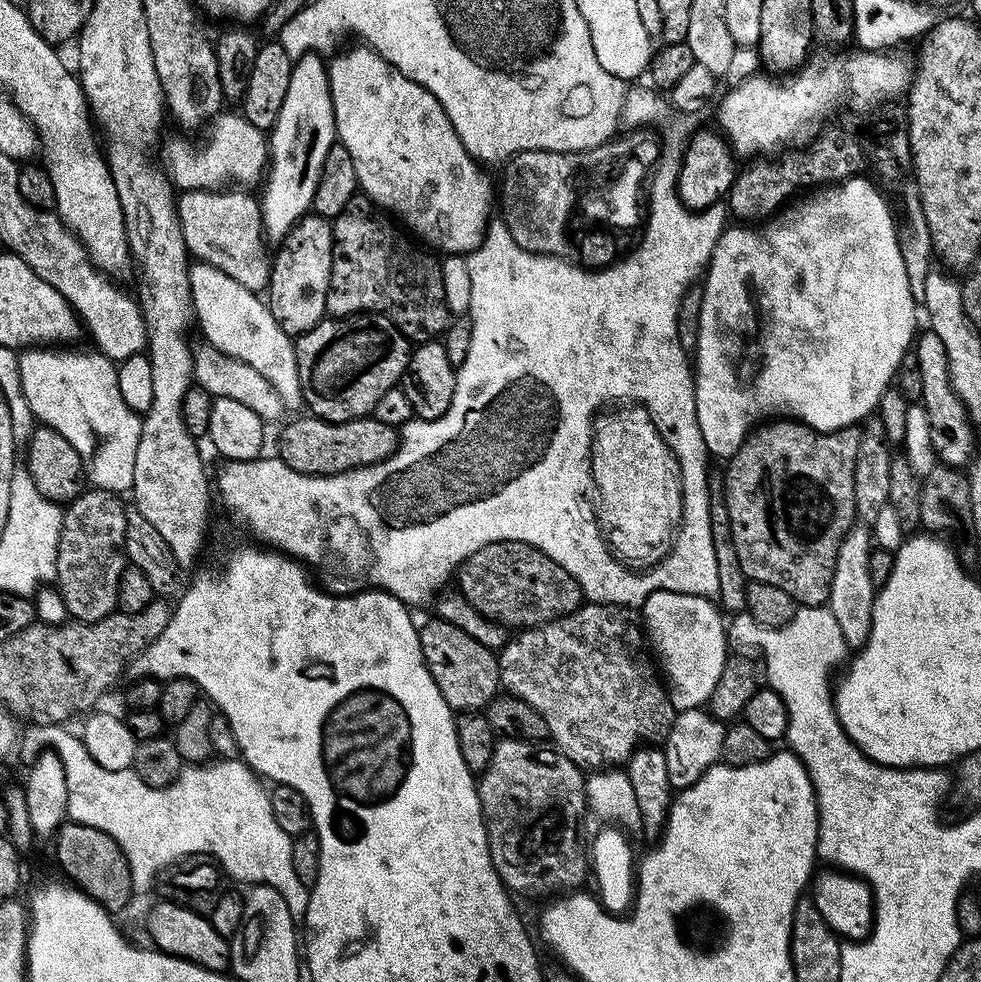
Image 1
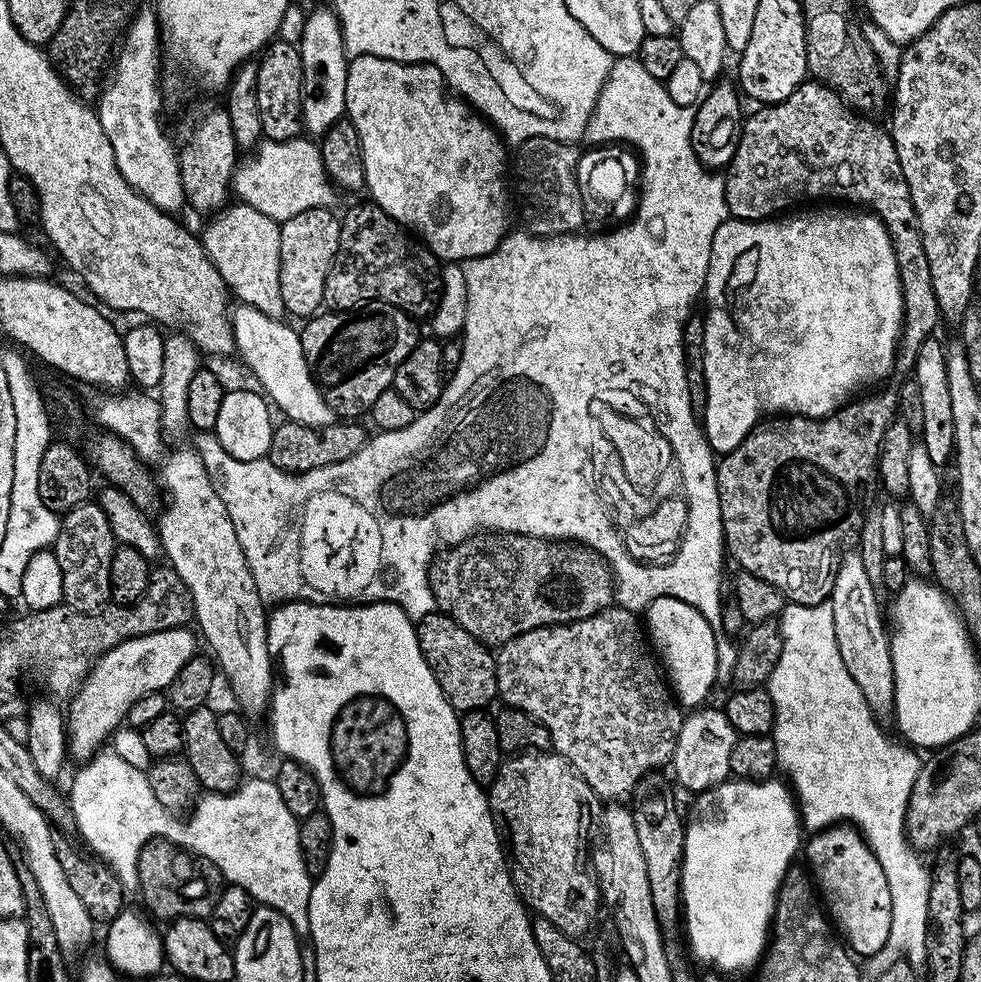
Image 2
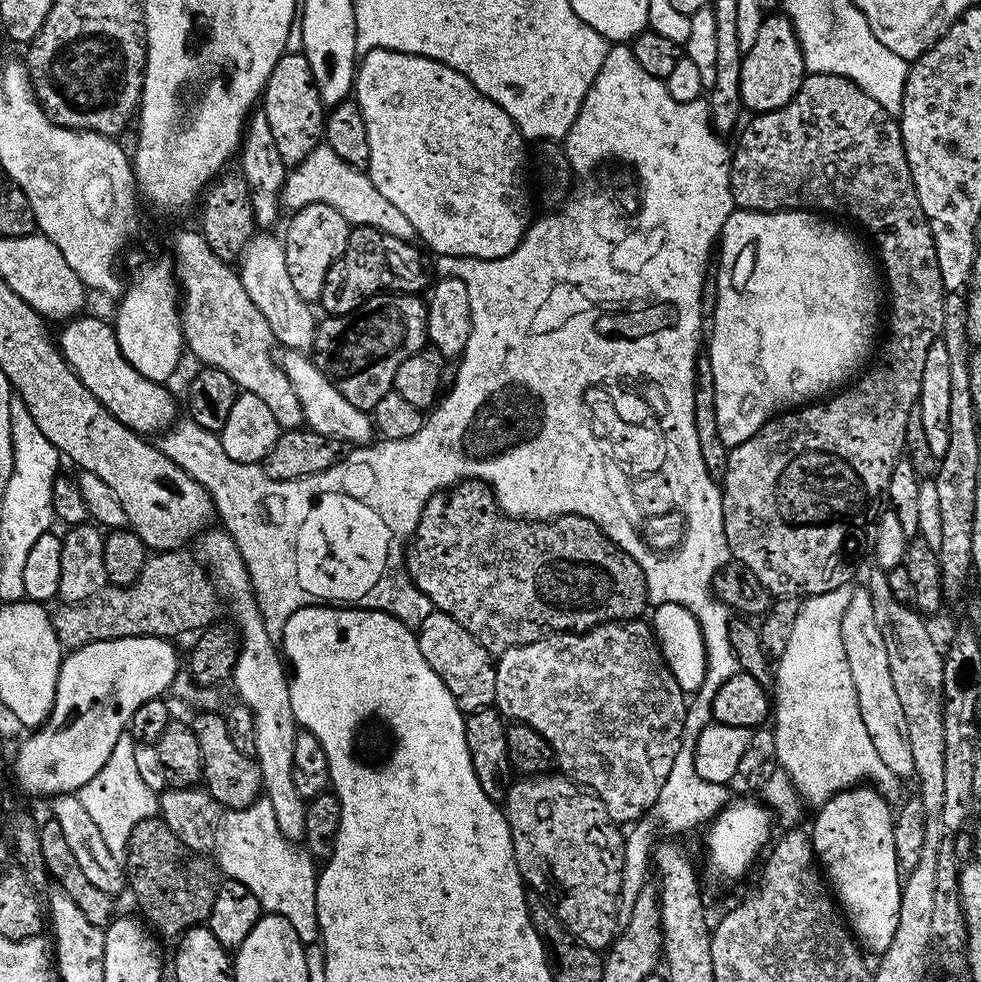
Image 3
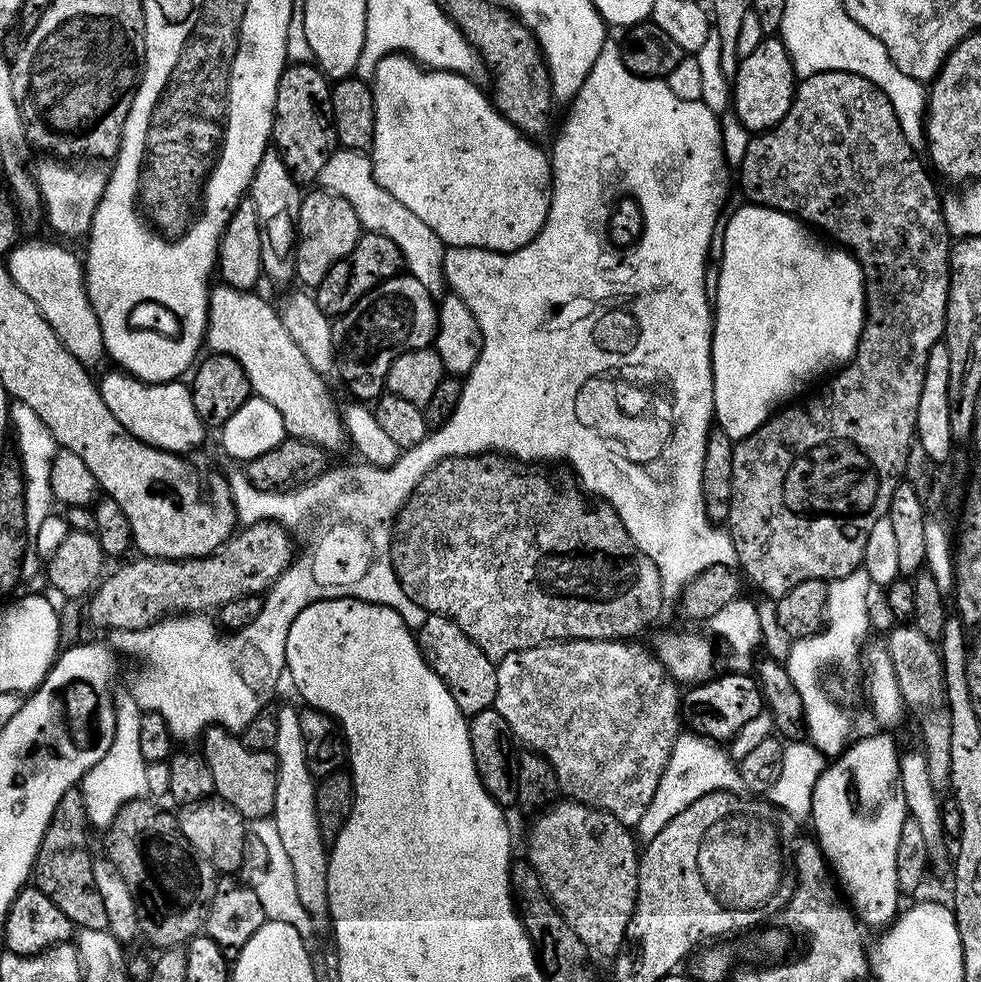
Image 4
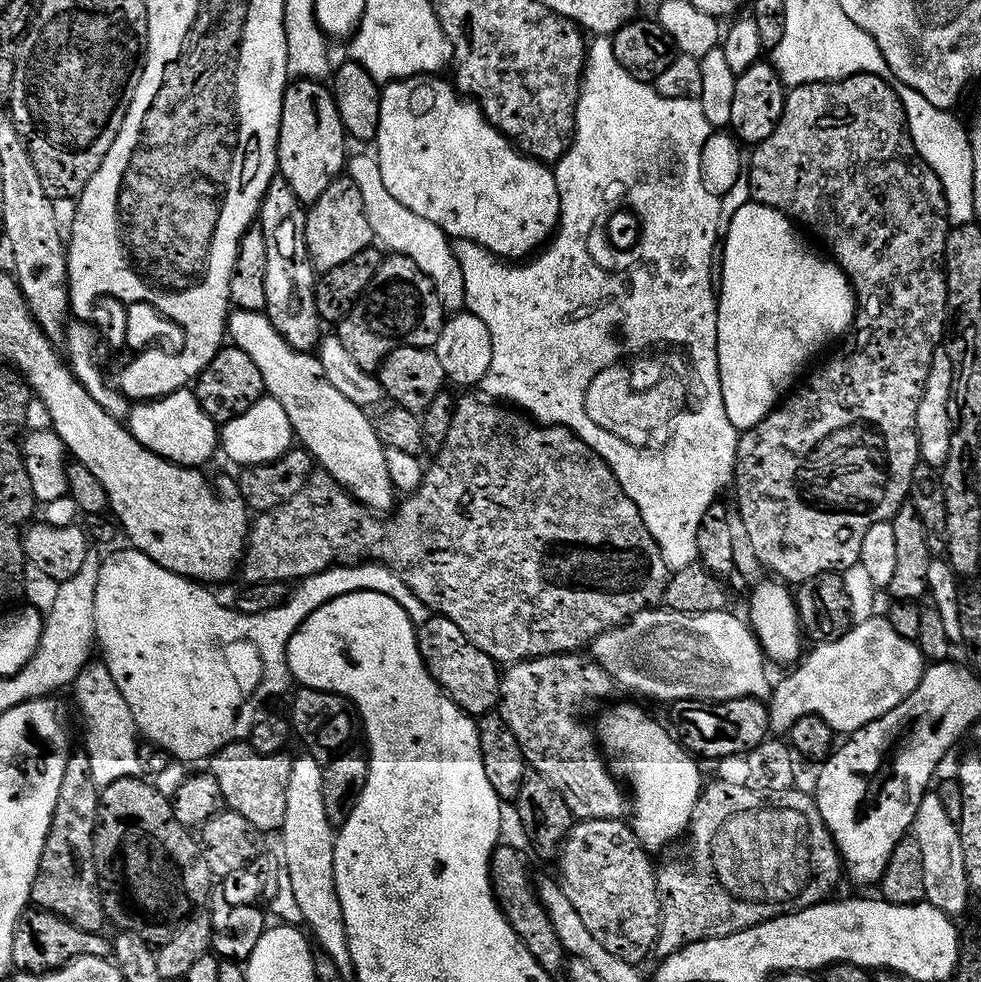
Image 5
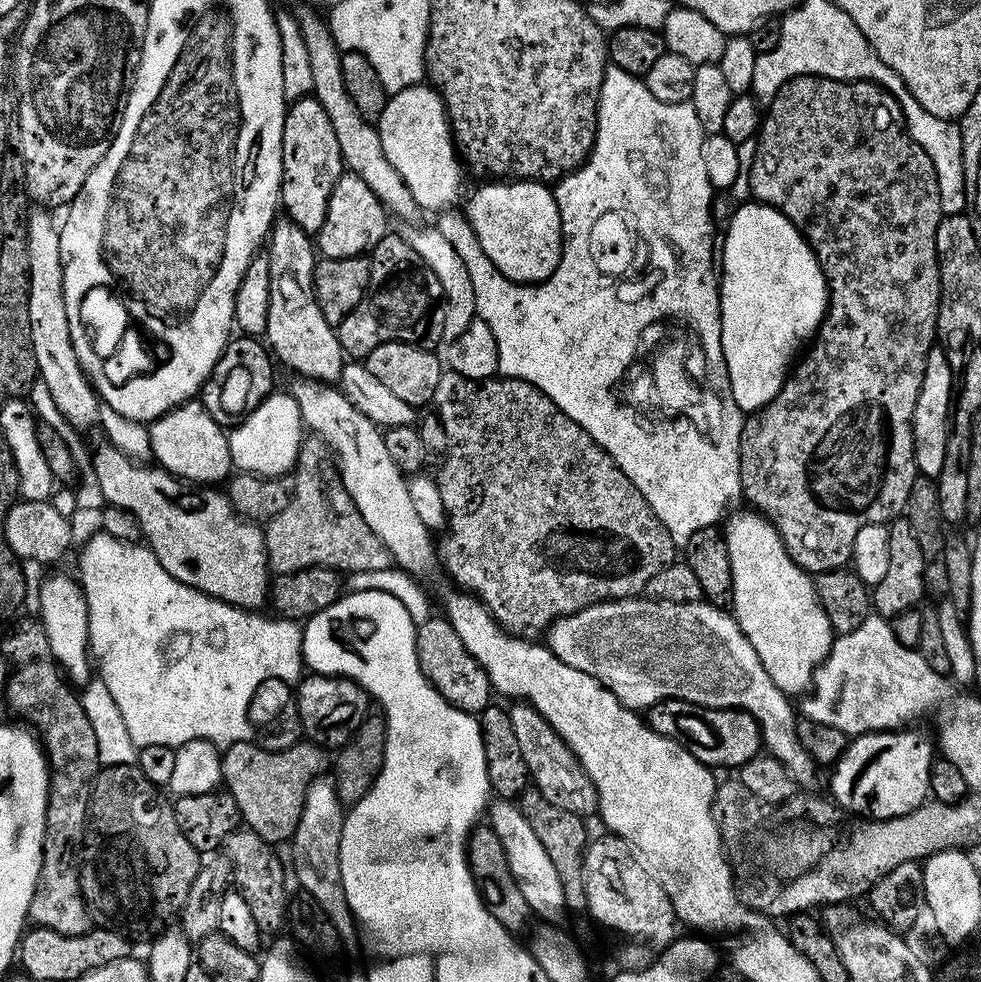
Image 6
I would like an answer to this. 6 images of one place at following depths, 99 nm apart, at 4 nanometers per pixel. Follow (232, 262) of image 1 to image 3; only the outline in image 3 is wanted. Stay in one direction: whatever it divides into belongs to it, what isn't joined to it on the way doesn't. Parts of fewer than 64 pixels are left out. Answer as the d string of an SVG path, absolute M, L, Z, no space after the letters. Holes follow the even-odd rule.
M272 234L253 235L238 257L238 275L242 286L246 286L246 294L250 294L250 302L254 302L254 306L262 310L262 318L270 322L275 343L285 344L283 347L293 352L307 353L316 337L318 316L312 313L313 305L309 301L298 298L290 282L281 237L268 235Z

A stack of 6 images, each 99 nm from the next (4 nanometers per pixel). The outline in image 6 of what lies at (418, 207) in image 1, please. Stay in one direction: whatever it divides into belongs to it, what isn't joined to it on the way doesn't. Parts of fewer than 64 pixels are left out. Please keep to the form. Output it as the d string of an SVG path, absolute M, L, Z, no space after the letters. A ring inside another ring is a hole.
M421 82L391 93L386 110L380 115L378 131L382 150L386 150L386 162L402 174L402 182L406 182L421 209L444 210L455 205L452 203L460 196L460 183L466 172L452 139L452 125L448 123L444 100L435 88ZM523 178L481 184L468 200L466 215L486 258L516 284L538 284L550 278L560 261L562 247L555 191L547 183Z

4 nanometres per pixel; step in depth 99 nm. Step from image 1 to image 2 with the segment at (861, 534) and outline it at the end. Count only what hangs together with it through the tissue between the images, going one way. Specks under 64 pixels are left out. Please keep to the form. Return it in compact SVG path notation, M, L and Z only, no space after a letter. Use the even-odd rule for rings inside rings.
M853 550L844 557L836 575L834 590L830 597L834 614L834 638L838 642L838 654L850 670L850 678L858 682L858 690L866 698L870 710L877 717L893 711L894 674L892 673L892 642L886 627L886 616L880 613L878 589L870 582L862 566L859 551Z

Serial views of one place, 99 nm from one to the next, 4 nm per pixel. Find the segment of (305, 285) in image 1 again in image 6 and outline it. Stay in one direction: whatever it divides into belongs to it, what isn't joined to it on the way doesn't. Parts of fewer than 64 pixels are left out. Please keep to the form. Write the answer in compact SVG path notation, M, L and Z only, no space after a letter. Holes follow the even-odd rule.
M346 170L338 178L338 182L334 182L334 190L330 190L326 222L322 222L320 231L315 233L315 247L326 260L364 256L371 253L383 236L389 235L388 219L384 203L377 198L374 190L370 190L370 186L366 186L366 182L358 178L358 174Z

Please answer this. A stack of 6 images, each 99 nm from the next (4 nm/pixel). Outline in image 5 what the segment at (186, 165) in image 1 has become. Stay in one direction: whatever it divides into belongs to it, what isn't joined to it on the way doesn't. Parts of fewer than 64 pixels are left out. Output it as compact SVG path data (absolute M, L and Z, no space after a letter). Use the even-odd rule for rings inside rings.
M360 152L357 156L349 155L346 160L346 174L358 186L362 194L362 204L366 206L366 218L370 221L370 230L373 237L389 253L405 256L430 278L436 287L438 298L442 302L445 313L451 314L464 308L466 286L462 286L462 266L458 258L454 258L452 240L434 222L422 218L422 214L414 214L414 210L406 210L390 190L386 190L386 182L382 182L380 167L376 164L375 155Z

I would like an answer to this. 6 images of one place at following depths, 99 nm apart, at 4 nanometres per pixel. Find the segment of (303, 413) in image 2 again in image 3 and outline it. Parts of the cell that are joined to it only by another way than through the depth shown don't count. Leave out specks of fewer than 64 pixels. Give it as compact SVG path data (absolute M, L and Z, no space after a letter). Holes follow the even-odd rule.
M288 350L283 354L285 356L281 355L278 363L294 386L294 394L304 412L303 423L307 427L318 434L332 436L348 446L367 446L373 443L374 425L369 413L358 410L358 406L350 406L350 402L346 402L346 398L338 394L338 390L322 374L322 370L318 370L315 362L305 353Z

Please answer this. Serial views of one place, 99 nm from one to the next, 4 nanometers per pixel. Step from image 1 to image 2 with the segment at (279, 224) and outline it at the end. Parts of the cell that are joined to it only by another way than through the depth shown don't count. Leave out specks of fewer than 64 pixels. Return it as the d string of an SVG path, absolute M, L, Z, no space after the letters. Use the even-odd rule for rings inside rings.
M331 7L309 11L304 21L304 33L299 45L302 58L302 102L304 103L303 127L317 134L328 131L330 125L345 115L346 74L349 57L344 50L340 33L340 19Z

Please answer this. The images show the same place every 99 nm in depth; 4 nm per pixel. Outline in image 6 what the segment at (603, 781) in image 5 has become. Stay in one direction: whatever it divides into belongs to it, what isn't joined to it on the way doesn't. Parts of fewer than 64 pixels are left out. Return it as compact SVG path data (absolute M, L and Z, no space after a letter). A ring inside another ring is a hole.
M516 702L508 708L510 723L514 726L514 735L522 750L522 758L526 758L526 766L531 783L554 806L562 806L562 810L570 810L570 814L578 814L585 818L597 811L596 787L594 782L582 770L578 758L566 746L566 742L552 729L550 722L538 714L531 704Z

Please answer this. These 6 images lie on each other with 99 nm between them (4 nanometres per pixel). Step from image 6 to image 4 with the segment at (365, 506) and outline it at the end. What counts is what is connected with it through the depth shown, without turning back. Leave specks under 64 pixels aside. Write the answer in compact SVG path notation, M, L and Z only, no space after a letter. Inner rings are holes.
M227 286L213 287L208 294L208 330L206 344L213 353L234 358L246 370L246 378L250 382L253 393L261 396L278 414L282 414L284 431L289 437L298 440L308 440L319 448L333 450L346 444L344 421L338 411L338 404L332 401L328 393L325 377L319 376L306 362L306 354L298 350L298 342L290 338L286 326L282 326L282 318L275 307L271 308L255 291L243 292Z

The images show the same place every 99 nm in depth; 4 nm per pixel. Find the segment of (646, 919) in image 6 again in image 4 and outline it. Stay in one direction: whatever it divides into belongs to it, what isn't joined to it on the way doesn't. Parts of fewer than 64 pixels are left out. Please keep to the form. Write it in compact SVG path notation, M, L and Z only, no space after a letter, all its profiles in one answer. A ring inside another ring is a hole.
M567 798L561 801L561 804L546 809L533 822L532 829L528 832L527 863L534 866L538 878L542 878L542 886L547 890L548 897L587 948L596 954L619 953L628 934L632 911L636 908L640 869L637 837L630 831L629 825L624 824L618 817L603 812L601 808L592 808L588 804L580 804L577 800Z

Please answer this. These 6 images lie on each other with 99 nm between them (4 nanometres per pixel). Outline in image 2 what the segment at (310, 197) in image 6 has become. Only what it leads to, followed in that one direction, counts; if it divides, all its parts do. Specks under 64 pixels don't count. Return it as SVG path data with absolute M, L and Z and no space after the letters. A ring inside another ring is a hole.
M276 38L263 49L258 60L258 114L265 140L295 140L301 135L304 103L302 58L297 45Z

